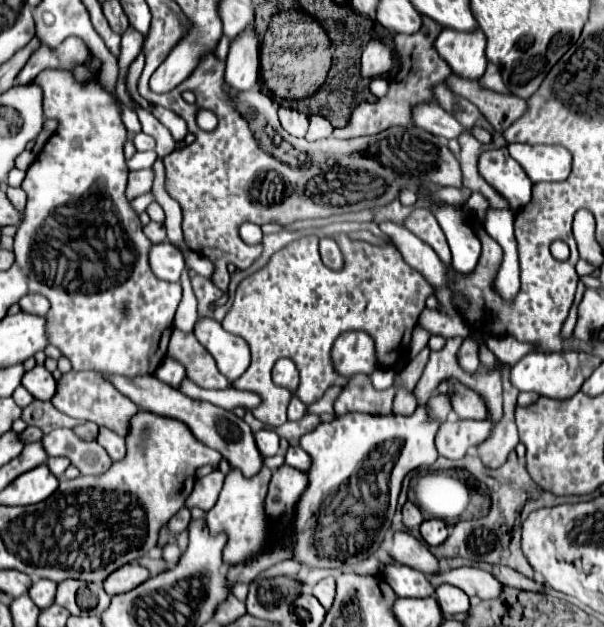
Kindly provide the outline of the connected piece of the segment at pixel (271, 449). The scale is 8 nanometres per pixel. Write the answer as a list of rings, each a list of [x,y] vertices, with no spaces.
[[[269,428],[259,430],[255,434],[255,442],[263,456],[275,456],[279,450],[279,436],[275,434],[275,430],[269,430]]]

